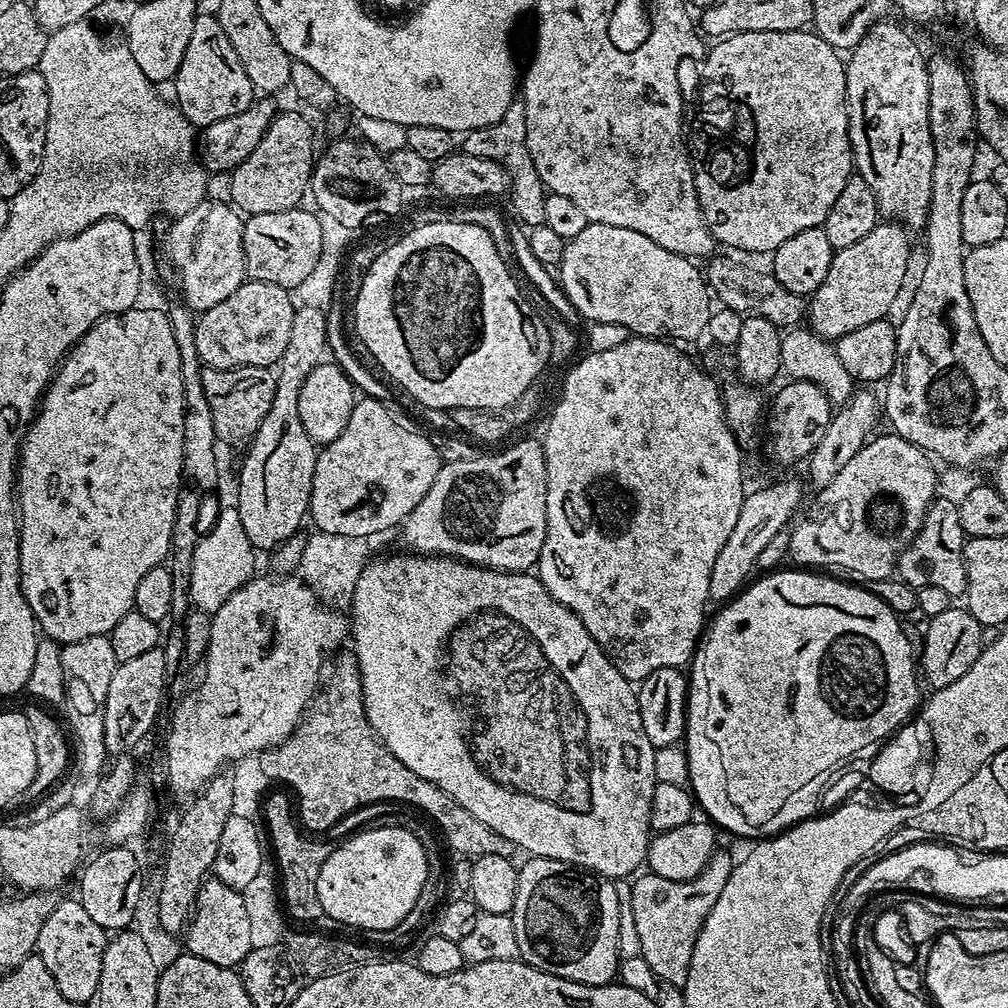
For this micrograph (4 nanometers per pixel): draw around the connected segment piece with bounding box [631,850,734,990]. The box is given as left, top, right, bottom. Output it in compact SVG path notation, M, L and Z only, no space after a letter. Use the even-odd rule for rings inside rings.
M717 850L706 862L704 869L689 880L671 880L643 874L631 881L632 928L640 943L640 956L658 979L673 984L676 990L683 989L686 974L690 974L690 958L694 958L698 934L710 910L714 910L714 902L718 902L718 894L722 894L733 867L731 854Z

